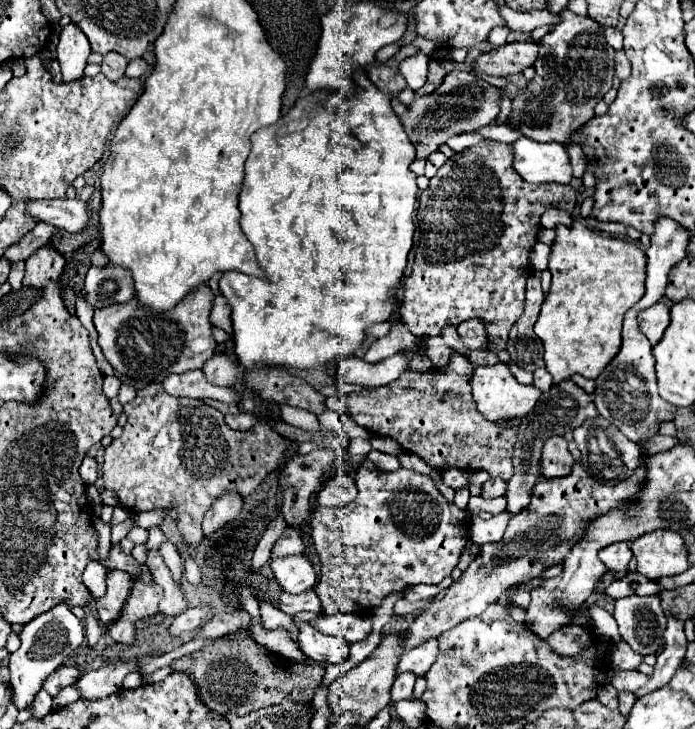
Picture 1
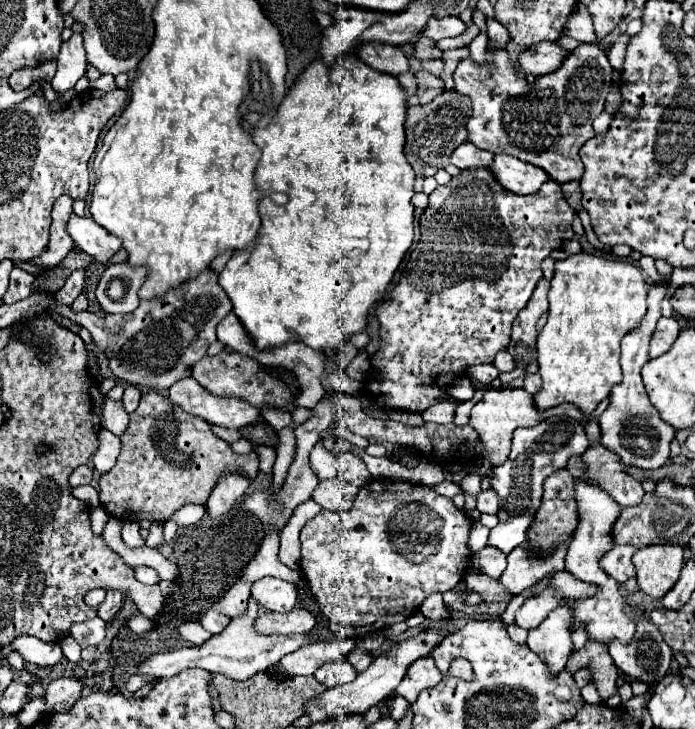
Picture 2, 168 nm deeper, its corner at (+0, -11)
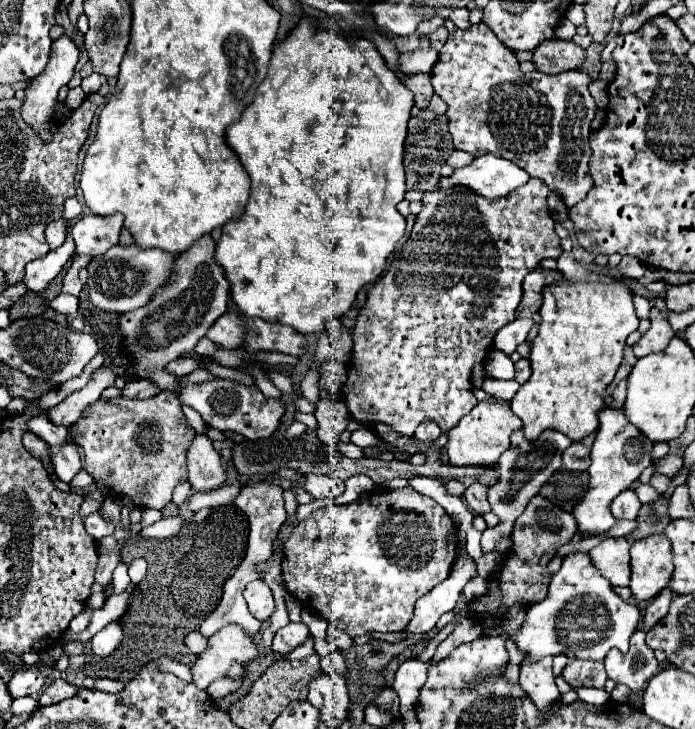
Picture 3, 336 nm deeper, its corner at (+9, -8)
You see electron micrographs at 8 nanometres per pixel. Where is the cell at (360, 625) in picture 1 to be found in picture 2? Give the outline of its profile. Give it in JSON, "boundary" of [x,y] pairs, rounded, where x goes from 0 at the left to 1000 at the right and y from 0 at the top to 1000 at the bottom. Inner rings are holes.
{"boundary":[[[363,816],[357,822],[357,841],[348,846],[337,846],[331,852],[331,857],[317,868],[317,871],[305,871],[296,882],[285,885],[285,888],[271,888],[271,890],[256,890],[256,893],[242,893],[242,896],[224,896],[216,898],[210,907],[204,907],[196,915],[196,926],[204,929],[222,929],[222,931],[233,931],[233,929],[250,929],[259,920],[265,920],[268,915],[285,915],[302,923],[319,923],[331,931],[357,931],[371,920],[383,920],[391,912],[397,912],[409,898],[429,893],[432,888],[449,885],[449,882],[460,882],[466,879],[463,874],[446,868],[423,868],[423,871],[371,871],[365,866],[365,853],[371,846],[371,827]]]}

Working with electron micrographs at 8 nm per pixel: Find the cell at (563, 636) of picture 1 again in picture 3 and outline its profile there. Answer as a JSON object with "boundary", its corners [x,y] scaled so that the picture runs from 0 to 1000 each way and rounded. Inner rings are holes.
{"boundary":[[[822,905],[813,919],[810,930],[824,941],[845,941],[845,944],[868,944],[873,925],[868,916],[868,908],[850,908],[850,905]]]}

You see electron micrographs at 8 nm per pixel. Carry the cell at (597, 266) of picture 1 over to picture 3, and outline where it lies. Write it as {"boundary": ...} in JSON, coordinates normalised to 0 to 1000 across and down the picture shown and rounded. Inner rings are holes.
{"boundary":[[[810,387],[781,398],[781,420],[776,425],[778,447],[764,477],[764,521],[755,524],[732,551],[735,562],[753,576],[753,593],[761,606],[770,606],[781,590],[804,590],[824,606],[859,593],[862,565],[871,554],[871,535],[882,524],[885,510],[896,494],[899,466],[917,453],[919,436],[911,422],[908,398],[896,387]]]}

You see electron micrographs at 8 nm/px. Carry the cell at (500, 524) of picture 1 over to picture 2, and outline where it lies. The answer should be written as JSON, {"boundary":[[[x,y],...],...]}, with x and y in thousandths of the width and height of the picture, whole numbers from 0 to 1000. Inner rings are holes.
{"boundary":[[[699,748],[679,761],[679,772],[688,775],[694,786],[717,794],[722,789],[722,783],[728,781],[728,761],[719,753]]]}

